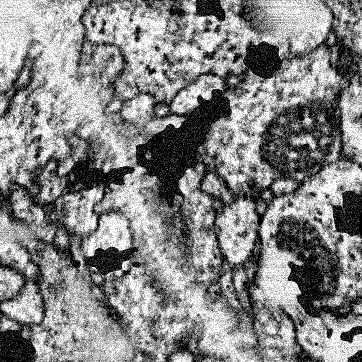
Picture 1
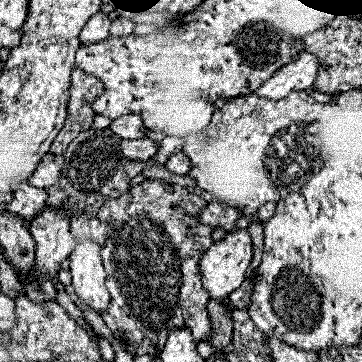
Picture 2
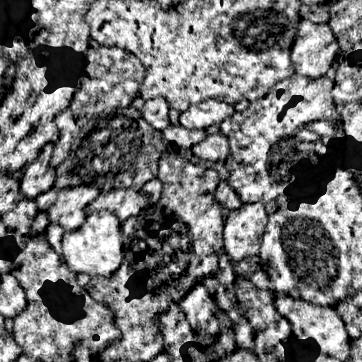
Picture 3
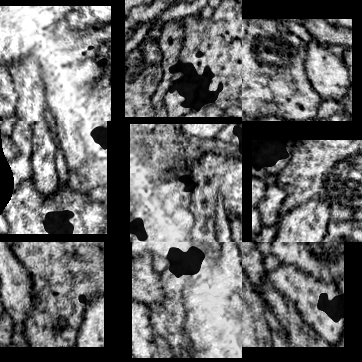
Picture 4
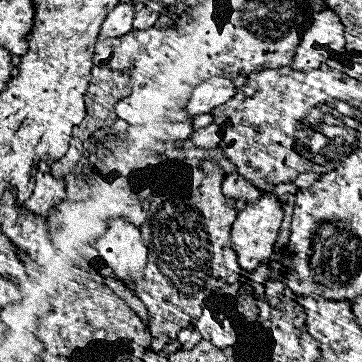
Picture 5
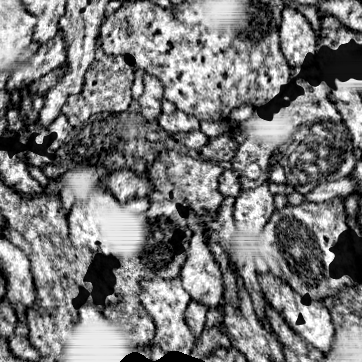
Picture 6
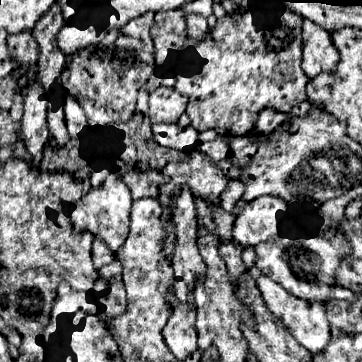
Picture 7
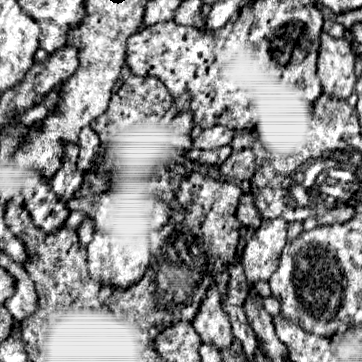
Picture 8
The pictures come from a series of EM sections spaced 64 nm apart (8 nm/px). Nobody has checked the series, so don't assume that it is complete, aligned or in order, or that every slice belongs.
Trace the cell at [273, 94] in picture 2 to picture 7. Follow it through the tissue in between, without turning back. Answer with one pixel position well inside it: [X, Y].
[319, 56]

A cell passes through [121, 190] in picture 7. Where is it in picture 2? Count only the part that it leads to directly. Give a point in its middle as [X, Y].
[88, 276]

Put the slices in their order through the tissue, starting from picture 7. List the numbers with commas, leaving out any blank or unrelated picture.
7, 4, 6, 8, 3, 1, 5, 2

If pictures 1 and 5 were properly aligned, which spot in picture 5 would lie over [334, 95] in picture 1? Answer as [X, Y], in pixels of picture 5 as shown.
[354, 93]

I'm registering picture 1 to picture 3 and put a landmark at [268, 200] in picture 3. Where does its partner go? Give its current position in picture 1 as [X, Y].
[260, 193]

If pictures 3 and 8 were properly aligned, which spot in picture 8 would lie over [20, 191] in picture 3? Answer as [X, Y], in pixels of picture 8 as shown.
[52, 199]

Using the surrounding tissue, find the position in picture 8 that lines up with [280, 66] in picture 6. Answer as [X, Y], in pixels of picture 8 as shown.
[314, 89]

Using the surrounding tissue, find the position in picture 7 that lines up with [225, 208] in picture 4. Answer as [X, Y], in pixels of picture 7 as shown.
[192, 207]

